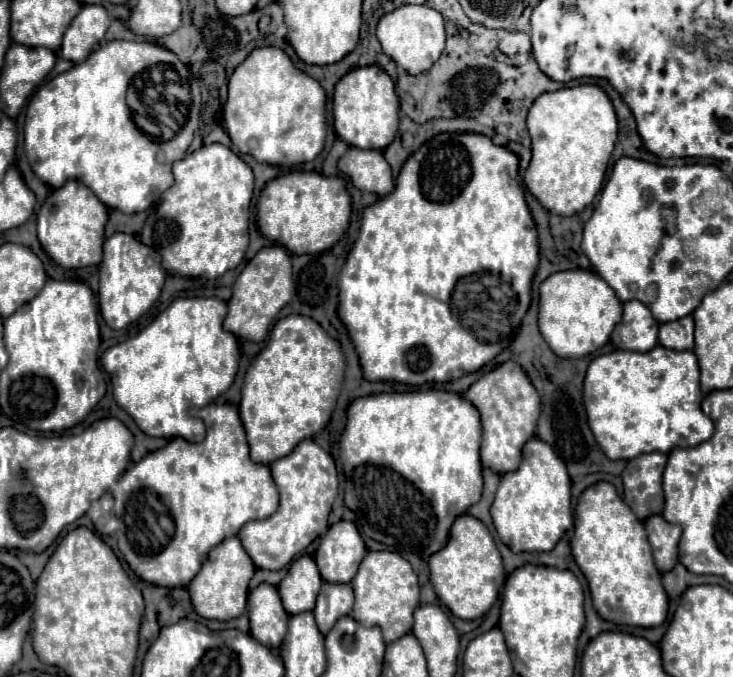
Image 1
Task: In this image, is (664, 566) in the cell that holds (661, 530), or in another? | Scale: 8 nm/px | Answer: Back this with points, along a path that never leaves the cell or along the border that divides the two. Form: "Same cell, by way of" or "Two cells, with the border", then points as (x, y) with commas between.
Same cell, by way of (665, 548)

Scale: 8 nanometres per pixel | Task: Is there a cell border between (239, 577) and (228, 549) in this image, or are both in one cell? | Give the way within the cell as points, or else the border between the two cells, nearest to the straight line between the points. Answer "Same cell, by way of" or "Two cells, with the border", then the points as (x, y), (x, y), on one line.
Same cell, by way of (245, 570)

